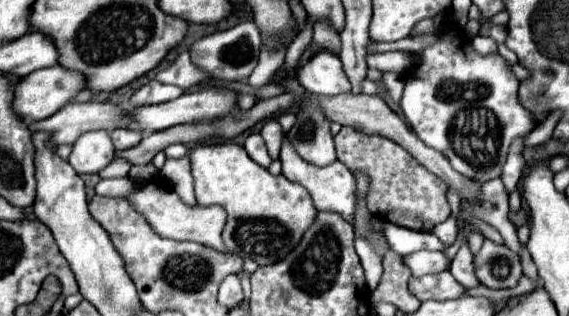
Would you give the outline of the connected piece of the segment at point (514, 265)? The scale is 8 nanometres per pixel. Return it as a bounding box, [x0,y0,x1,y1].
[474,240,522,290]

